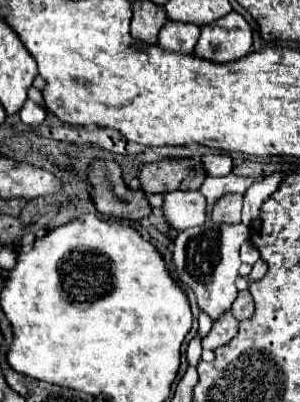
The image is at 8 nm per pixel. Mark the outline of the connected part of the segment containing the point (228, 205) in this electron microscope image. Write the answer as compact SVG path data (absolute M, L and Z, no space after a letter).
M225 194L215 202L215 206L211 210L211 220L225 222L225 224L239 224L241 222L241 208L243 208L241 194Z

